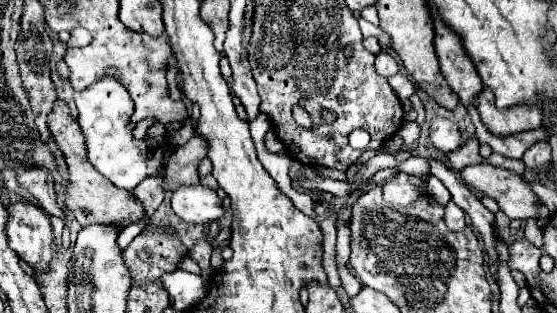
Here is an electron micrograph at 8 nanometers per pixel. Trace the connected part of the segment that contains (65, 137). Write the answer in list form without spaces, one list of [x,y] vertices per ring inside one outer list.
[[[57,100],[53,112],[49,114],[49,130],[55,136],[55,142],[59,144],[59,148],[65,154],[65,160],[69,164],[69,196],[65,200],[67,210],[73,212],[73,216],[77,218],[77,222],[81,226],[91,226],[91,224],[101,224],[101,226],[117,226],[117,228],[127,228],[129,224],[139,222],[139,218],[145,216],[145,208],[143,204],[127,190],[115,188],[105,176],[101,176],[93,164],[87,158],[87,146],[85,146],[85,138],[79,130],[79,124],[75,118],[69,116],[67,106]]]

